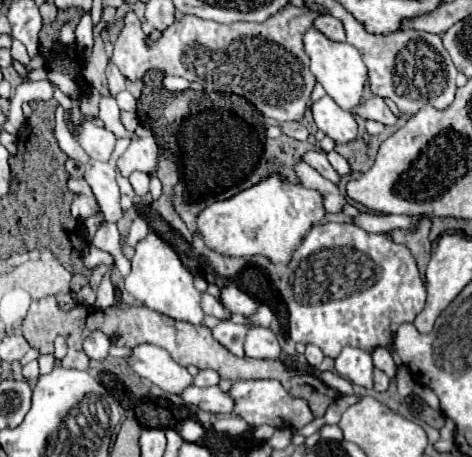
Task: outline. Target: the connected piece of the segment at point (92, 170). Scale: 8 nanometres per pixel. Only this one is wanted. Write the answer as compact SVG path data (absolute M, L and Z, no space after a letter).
M88 161L84 179L90 183L98 205L102 213L106 215L106 221L120 221L122 219L122 207L120 207L120 191L116 185L116 171L114 163L100 163L100 161Z

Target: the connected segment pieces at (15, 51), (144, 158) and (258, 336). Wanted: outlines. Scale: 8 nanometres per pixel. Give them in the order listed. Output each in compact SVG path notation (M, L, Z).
M12 41L12 59L20 61L22 65L28 65L30 63L30 55L24 49L24 45L20 45L20 41Z
M152 135L134 137L128 149L118 157L118 169L124 177L134 171L156 173L158 171L158 145Z
M248 327L246 341L244 341L244 353L252 359L278 359L280 357L280 345L278 345L272 329Z

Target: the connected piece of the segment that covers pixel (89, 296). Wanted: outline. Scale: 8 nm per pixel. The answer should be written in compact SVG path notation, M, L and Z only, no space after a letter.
M90 285L82 287L76 297L78 297L78 303L82 303L82 305L86 305L86 307L92 307L94 301L96 301L96 293L94 293L94 289L92 289Z

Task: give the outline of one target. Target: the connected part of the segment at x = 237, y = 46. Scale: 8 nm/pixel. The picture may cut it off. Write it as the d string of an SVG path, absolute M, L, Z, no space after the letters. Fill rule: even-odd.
M292 3L282 7L276 15L268 17L264 23L230 23L222 25L216 21L206 21L194 15L184 15L182 21L176 21L170 27L170 35L162 35L160 43L148 45L146 43L146 33L142 31L142 25L136 17L134 11L126 13L124 27L120 37L114 43L114 63L126 75L130 81L140 81L146 71L158 69L164 71L164 65L174 65L174 75L184 77L188 81L200 81L204 89L210 91L224 91L224 93L236 93L244 99L248 99L264 117L272 117L278 121L300 121L304 117L304 111L310 101L310 93L314 89L316 77L312 75L308 67L308 55L304 53L302 47L302 33L306 27L310 27L322 11L316 11L312 7L294 7Z

